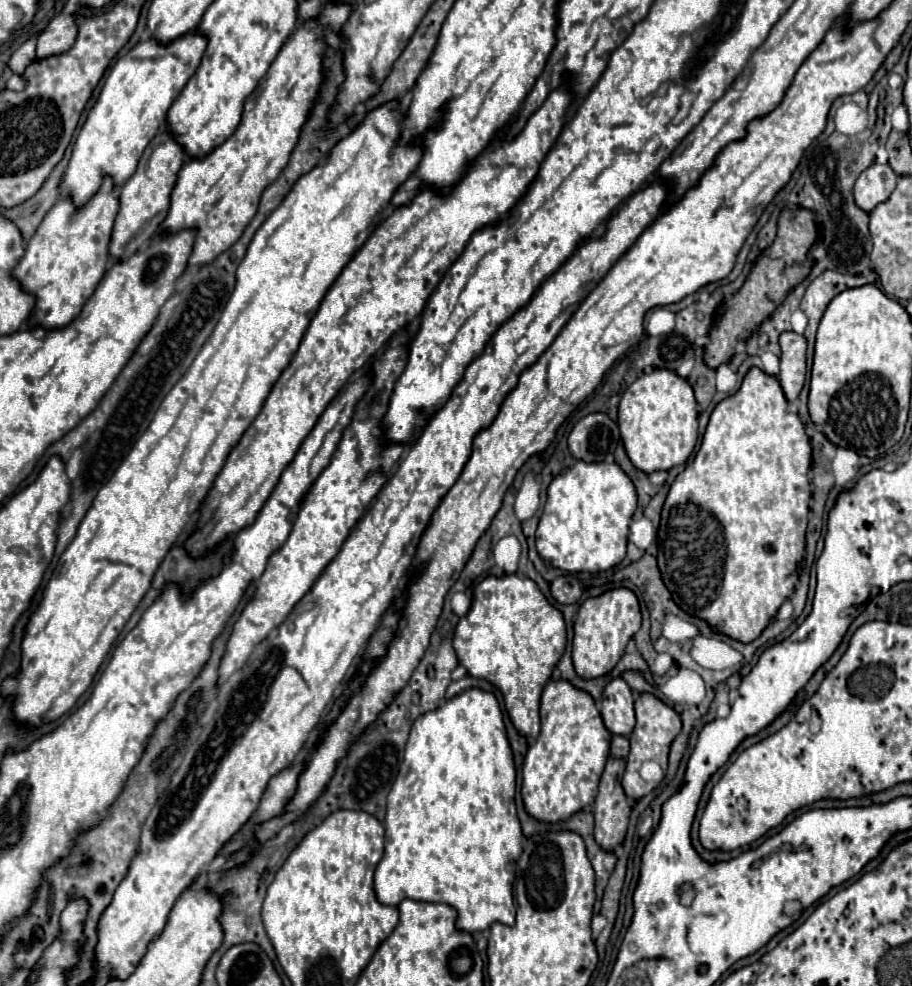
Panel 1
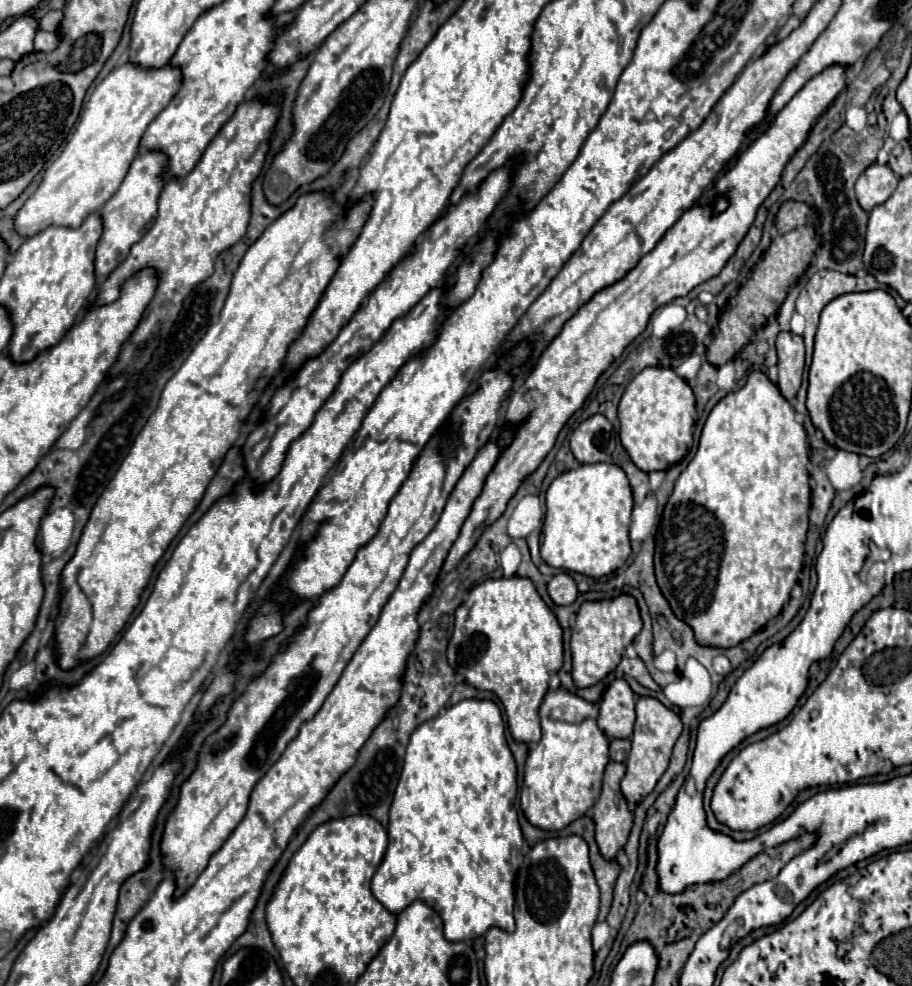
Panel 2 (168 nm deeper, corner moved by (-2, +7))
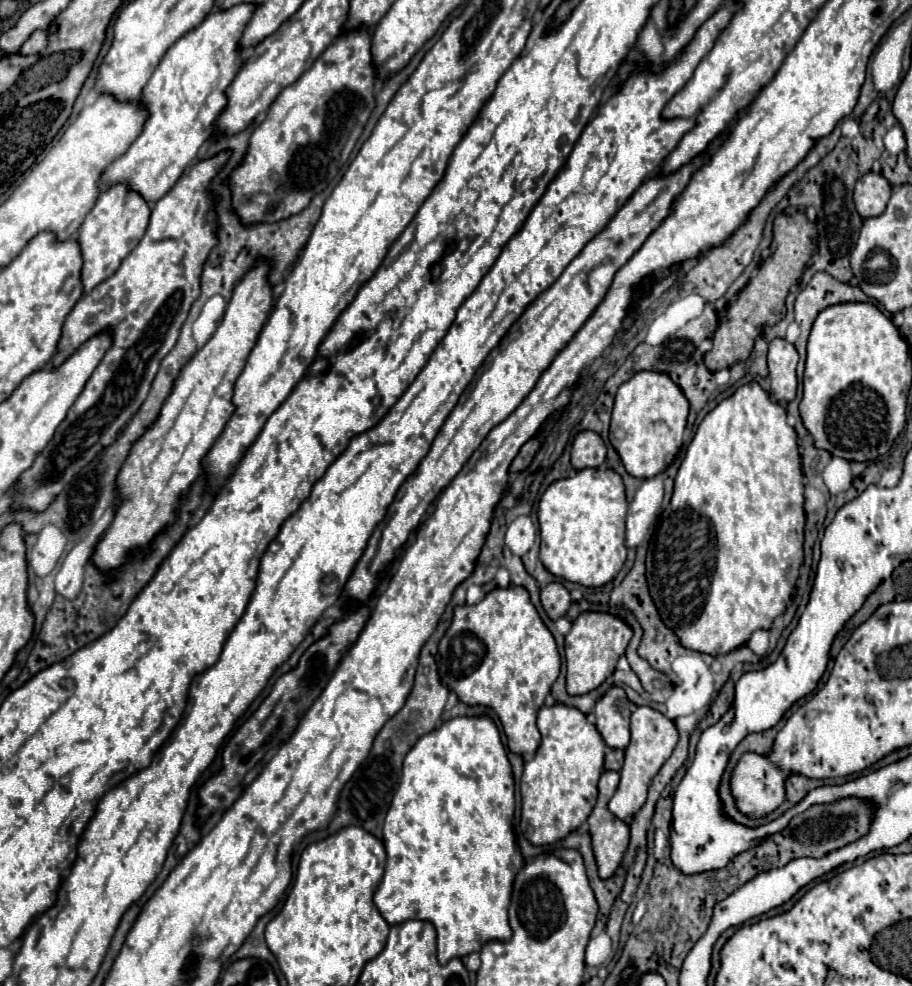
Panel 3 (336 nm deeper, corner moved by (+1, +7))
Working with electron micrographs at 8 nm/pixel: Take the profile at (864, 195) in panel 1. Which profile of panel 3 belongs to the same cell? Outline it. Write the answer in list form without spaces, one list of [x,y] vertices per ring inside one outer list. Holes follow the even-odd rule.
[[[868,172],[856,182],[856,188],[854,188],[856,210],[860,212],[862,218],[878,216],[884,212],[890,200],[890,194],[892,194],[890,182],[882,174]]]

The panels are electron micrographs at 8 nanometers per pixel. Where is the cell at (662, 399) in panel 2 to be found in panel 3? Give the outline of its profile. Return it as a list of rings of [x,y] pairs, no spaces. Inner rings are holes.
[[[642,370],[618,388],[610,422],[610,442],[632,476],[652,478],[664,472],[680,450],[686,418],[688,400],[680,386],[668,374]]]

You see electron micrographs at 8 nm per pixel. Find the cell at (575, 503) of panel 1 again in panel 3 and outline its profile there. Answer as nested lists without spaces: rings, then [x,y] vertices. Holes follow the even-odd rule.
[[[586,468],[576,476],[552,482],[540,498],[540,560],[548,572],[582,586],[604,586],[627,558],[624,522],[628,502],[618,472]]]

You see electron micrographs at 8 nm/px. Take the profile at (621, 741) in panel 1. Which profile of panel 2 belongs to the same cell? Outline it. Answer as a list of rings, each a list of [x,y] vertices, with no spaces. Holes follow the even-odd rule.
[[[611,740],[609,748],[611,748],[611,760],[613,762],[625,762],[627,754],[631,750],[631,740]]]

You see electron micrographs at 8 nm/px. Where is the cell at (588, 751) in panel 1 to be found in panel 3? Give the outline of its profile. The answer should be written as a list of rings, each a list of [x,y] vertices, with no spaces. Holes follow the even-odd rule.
[[[556,702],[554,706],[542,706],[538,712],[538,724],[542,742],[536,754],[524,764],[524,774],[520,782],[520,796],[522,796],[522,816],[520,816],[520,830],[532,844],[554,844],[562,840],[568,832],[576,830],[592,812],[598,794],[598,778],[604,770],[604,740],[596,726],[588,722],[586,714],[582,714],[574,706],[566,706]]]

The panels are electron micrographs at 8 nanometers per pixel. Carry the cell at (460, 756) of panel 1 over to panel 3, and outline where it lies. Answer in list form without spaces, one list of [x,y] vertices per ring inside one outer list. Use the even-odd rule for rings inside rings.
[[[486,714],[482,716],[456,716],[448,722],[442,722],[438,728],[432,732],[424,734],[412,750],[404,758],[404,770],[402,778],[398,784],[398,790],[392,798],[390,810],[386,814],[386,822],[383,826],[383,844],[386,846],[386,870],[382,876],[382,882],[378,884],[374,892],[374,904],[384,916],[388,924],[400,924],[412,918],[418,920],[428,920],[434,924],[436,934],[438,934],[438,960],[440,964],[446,964],[450,958],[462,958],[470,952],[478,952],[488,940],[508,940],[512,936],[512,928],[508,924],[508,904],[510,904],[510,894],[512,894],[512,882],[514,876],[523,867],[524,860],[519,866],[514,866],[514,856],[518,854],[514,832],[512,832],[512,822],[510,818],[514,816],[514,778],[512,778],[512,766],[508,762],[506,750],[500,740],[500,732],[494,724],[494,720]]]

